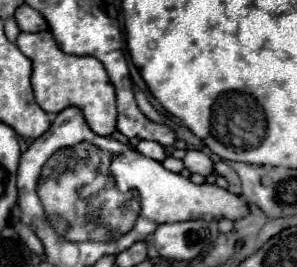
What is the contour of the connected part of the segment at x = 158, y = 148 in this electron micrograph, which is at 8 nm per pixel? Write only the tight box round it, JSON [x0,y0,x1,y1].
[136,139,166,161]

